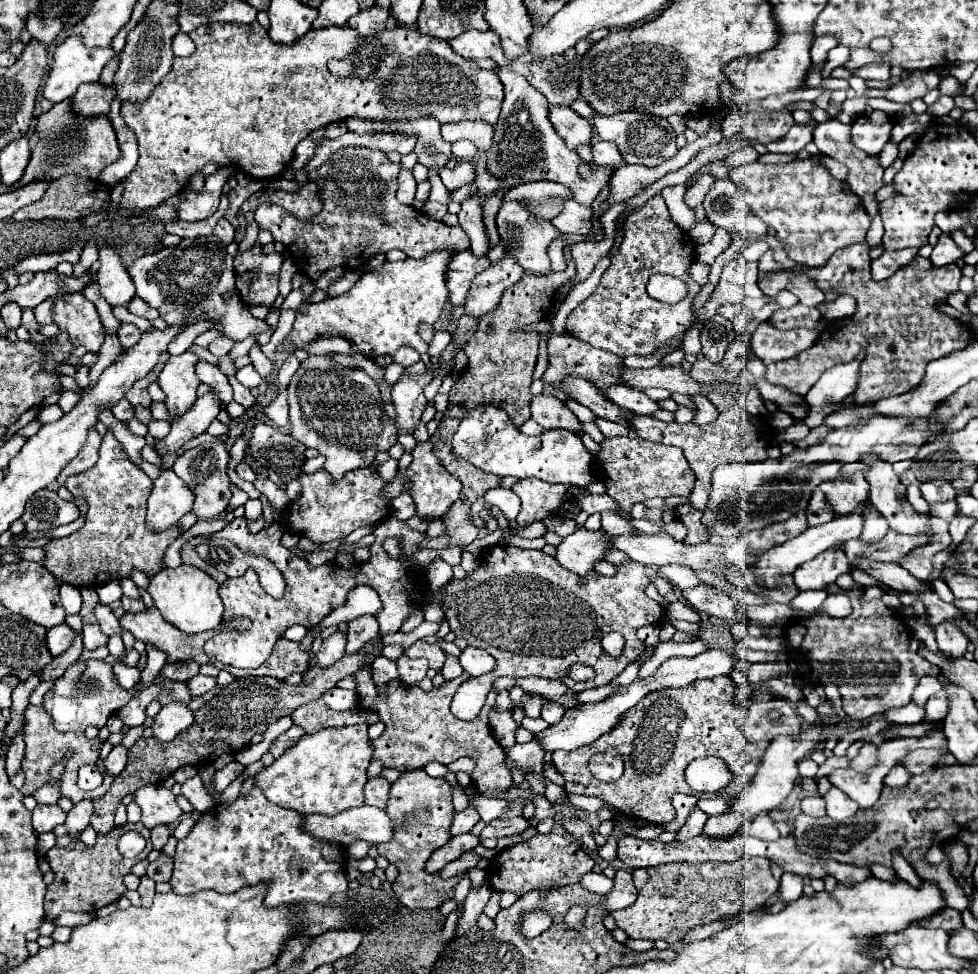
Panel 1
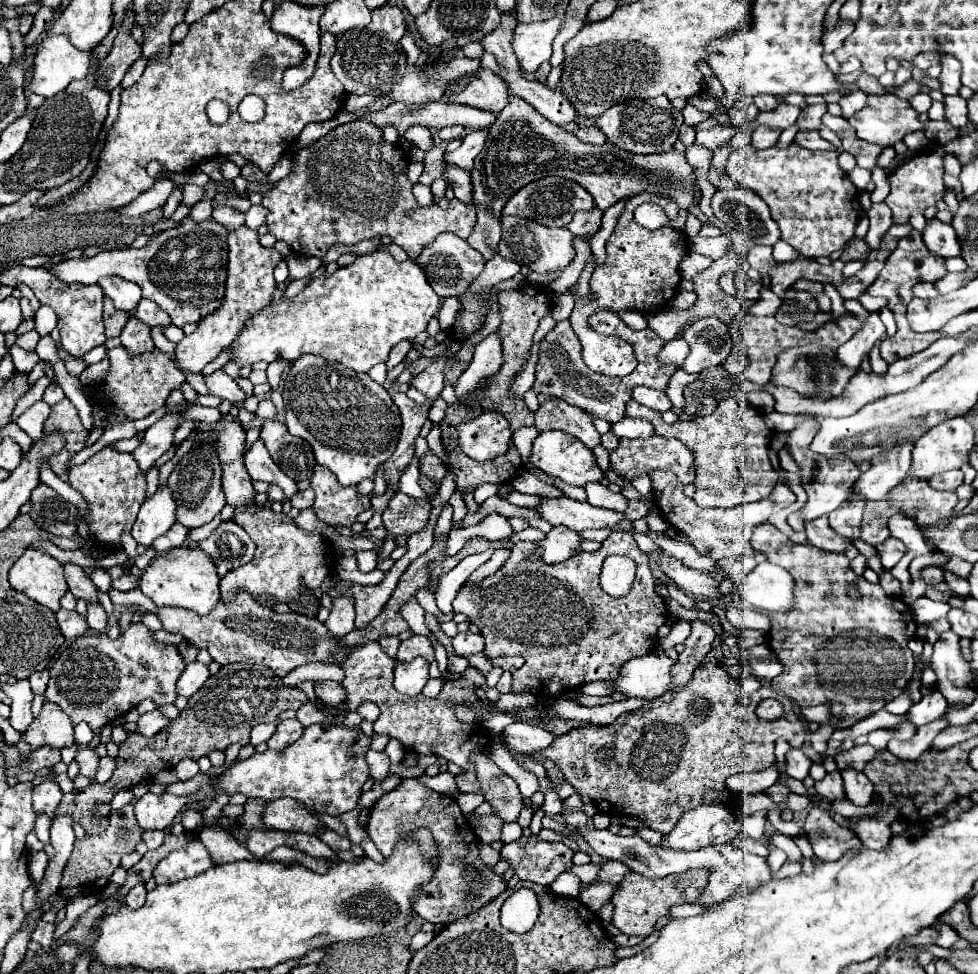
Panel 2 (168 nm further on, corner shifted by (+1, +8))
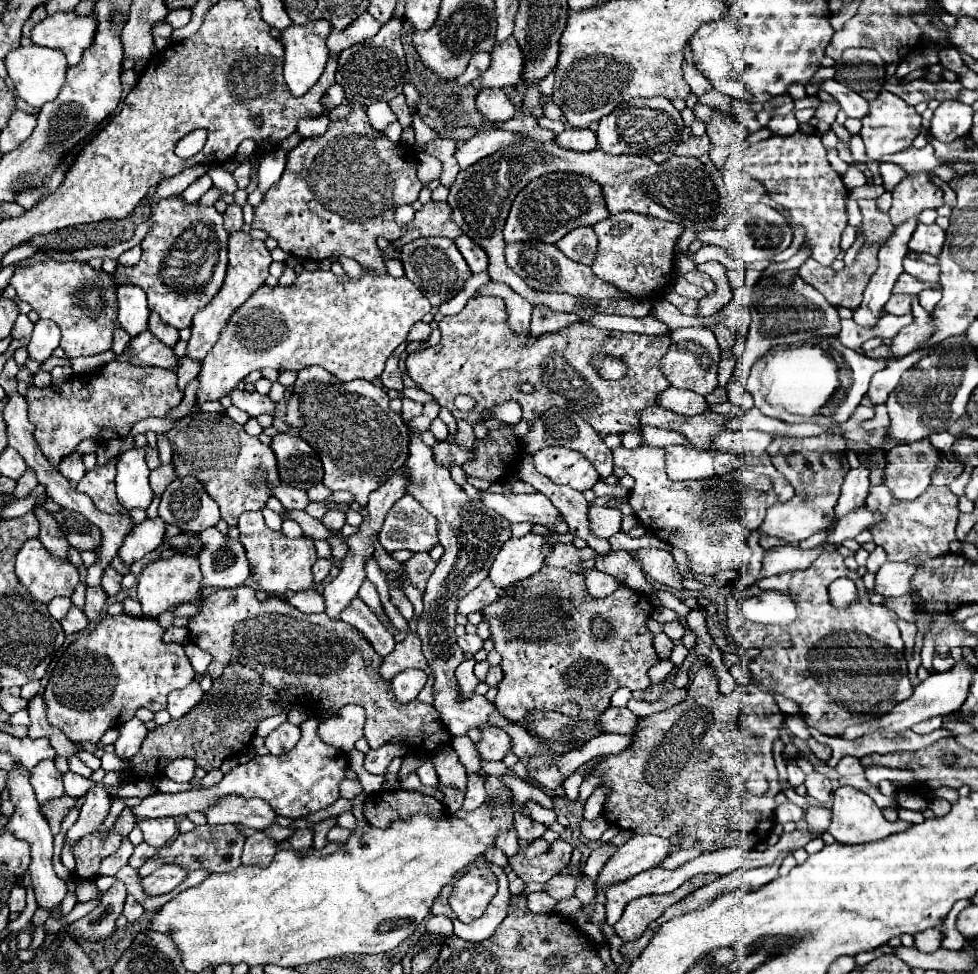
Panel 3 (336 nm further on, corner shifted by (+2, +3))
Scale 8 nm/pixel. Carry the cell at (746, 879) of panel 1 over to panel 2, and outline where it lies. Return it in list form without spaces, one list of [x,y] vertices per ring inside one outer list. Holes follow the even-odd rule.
[[[694,868],[676,876],[664,876],[656,880],[648,880],[640,876],[638,872],[628,872],[628,880],[620,884],[620,888],[612,896],[612,906],[614,906],[614,916],[612,924],[628,934],[628,936],[650,936],[654,932],[654,926],[660,918],[670,916],[670,908],[684,904],[684,902],[696,902],[700,900],[704,888],[708,886],[708,868]]]

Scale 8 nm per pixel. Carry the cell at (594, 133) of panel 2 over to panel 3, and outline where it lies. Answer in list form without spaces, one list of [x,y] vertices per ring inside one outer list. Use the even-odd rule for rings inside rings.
[[[565,129],[557,135],[557,145],[571,151],[593,151],[597,149],[597,135],[593,129]]]

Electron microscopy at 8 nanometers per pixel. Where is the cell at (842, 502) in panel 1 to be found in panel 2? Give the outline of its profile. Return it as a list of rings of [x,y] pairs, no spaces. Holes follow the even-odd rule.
[[[806,420],[802,424],[798,424],[792,432],[790,432],[790,438],[788,438],[788,444],[786,448],[790,450],[792,458],[796,460],[796,464],[800,466],[800,472],[802,472],[802,486],[808,494],[808,502],[804,504],[802,508],[802,518],[804,520],[814,520],[818,516],[824,516],[824,514],[830,514],[838,504],[842,504],[846,498],[848,498],[848,492],[852,488],[852,484],[860,478],[860,470],[858,466],[846,458],[846,456],[836,456],[836,458],[824,458],[824,456],[818,456],[818,454],[812,454],[808,450],[808,442],[812,440],[812,436],[818,432],[818,422],[816,420]]]

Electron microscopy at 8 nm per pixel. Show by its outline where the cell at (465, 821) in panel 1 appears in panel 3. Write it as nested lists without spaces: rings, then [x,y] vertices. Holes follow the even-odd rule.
[[[467,775],[467,791],[465,791],[463,809],[465,811],[477,809],[485,801],[485,797],[487,797],[487,793],[485,793],[485,787],[483,787],[483,777]]]

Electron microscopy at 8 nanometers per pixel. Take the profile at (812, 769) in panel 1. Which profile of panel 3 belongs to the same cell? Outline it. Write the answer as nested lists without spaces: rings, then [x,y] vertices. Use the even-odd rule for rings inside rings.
[[[791,761],[791,763],[787,765],[787,781],[789,781],[789,785],[791,785],[791,787],[797,787],[797,785],[803,783],[803,779],[805,779],[805,773],[797,767],[795,761]]]

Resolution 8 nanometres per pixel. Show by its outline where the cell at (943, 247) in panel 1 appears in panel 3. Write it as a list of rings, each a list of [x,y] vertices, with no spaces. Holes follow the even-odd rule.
[[[919,225],[909,241],[909,249],[917,251],[917,253],[931,253],[931,255],[939,255],[941,247],[945,241],[945,231],[939,225]]]

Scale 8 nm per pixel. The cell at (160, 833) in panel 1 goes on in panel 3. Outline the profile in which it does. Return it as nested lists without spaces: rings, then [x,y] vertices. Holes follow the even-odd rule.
[[[141,843],[141,845],[137,845],[135,847],[135,851],[133,851],[133,855],[131,855],[131,859],[129,859],[129,867],[133,867],[133,869],[139,869],[149,857],[153,857],[157,853],[157,849],[155,847],[151,847],[151,845],[147,845],[147,843]]]

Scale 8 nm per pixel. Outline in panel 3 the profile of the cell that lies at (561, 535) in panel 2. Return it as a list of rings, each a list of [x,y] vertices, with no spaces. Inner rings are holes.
[[[527,533],[525,537],[511,537],[495,557],[489,573],[491,583],[501,589],[535,575],[543,567],[549,551],[551,545],[545,543],[543,535]]]

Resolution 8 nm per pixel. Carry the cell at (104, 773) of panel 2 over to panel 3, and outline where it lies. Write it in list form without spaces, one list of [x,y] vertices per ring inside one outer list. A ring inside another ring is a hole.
[[[95,783],[95,787],[85,797],[77,823],[67,831],[67,837],[65,837],[67,845],[73,847],[81,837],[95,833],[99,829],[99,825],[105,821],[105,817],[109,813],[109,805],[111,805],[111,801],[109,801],[109,795],[107,795],[103,783]]]

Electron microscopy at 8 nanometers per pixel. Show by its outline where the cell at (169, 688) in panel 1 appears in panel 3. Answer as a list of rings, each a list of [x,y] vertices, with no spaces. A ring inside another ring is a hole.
[[[103,615],[95,625],[79,633],[63,657],[59,659],[53,675],[43,691],[43,701],[47,705],[49,725],[61,729],[73,743],[99,743],[107,729],[117,729],[127,723],[139,707],[153,713],[167,707],[167,695],[175,689],[183,689],[195,679],[191,661],[187,659],[181,643],[165,643],[165,629],[153,617],[131,617],[131,615]]]

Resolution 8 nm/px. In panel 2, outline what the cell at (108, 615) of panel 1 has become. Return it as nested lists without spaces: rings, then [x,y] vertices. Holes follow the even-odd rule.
[[[64,564],[64,572],[66,572],[66,582],[70,586],[70,590],[86,600],[88,604],[100,604],[98,600],[98,588],[94,586],[94,582],[84,574],[84,570],[76,564]]]

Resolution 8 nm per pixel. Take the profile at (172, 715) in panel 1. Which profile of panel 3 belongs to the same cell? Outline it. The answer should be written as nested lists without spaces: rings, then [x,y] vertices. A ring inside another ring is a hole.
[[[133,717],[131,721],[127,721],[127,723],[119,729],[119,739],[115,741],[115,755],[117,755],[119,759],[129,759],[129,757],[133,757],[133,755],[139,751],[139,747],[141,747],[141,743],[143,743],[143,737],[145,737],[145,735],[147,735],[145,723]]]

